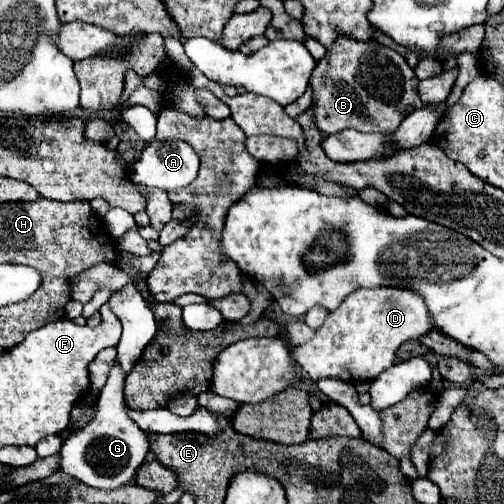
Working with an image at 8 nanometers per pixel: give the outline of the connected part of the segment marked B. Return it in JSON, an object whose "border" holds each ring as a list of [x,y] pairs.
{"border":[[[339,35],[325,57],[311,73],[313,121],[323,133],[357,129],[361,133],[393,133],[407,117],[407,111],[421,109],[425,103],[417,93],[419,79],[405,57],[379,41],[357,41]]]}

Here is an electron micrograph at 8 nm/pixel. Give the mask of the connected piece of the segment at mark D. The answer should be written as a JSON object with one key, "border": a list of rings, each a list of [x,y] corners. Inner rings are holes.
{"border":[[[395,287],[361,289],[353,291],[353,295],[349,295],[337,311],[329,313],[323,327],[317,329],[317,335],[311,341],[293,349],[293,359],[311,381],[319,381],[323,377],[343,379],[343,371],[347,371],[353,381],[373,381],[383,369],[389,369],[395,363],[395,353],[403,341],[417,339],[431,329],[433,325],[429,323],[429,311],[425,307],[425,301],[417,293]]]}

